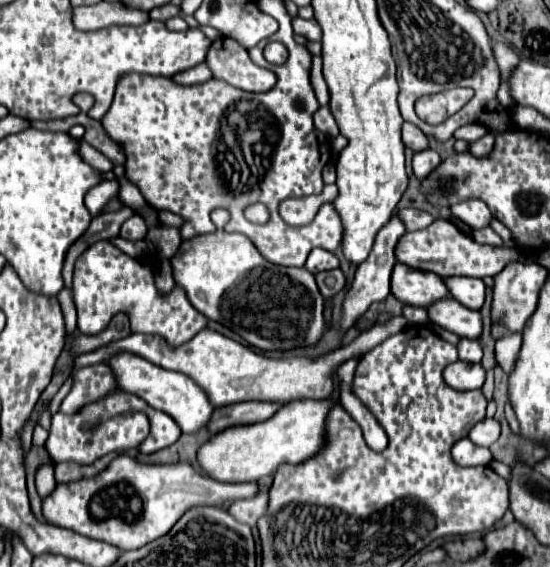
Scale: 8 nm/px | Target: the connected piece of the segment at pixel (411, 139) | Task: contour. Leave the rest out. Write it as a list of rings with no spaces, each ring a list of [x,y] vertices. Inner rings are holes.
[[[403,123],[403,143],[413,151],[429,149],[429,137],[411,123]]]

